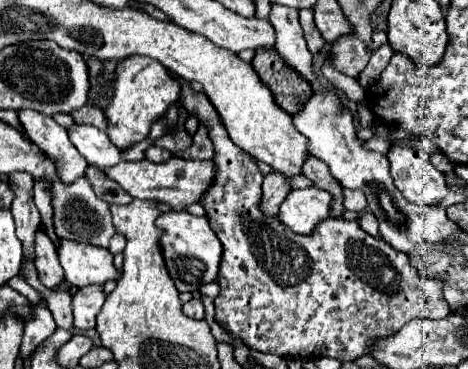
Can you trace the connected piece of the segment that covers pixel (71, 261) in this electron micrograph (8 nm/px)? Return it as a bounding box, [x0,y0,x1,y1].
[57,237,119,287]

